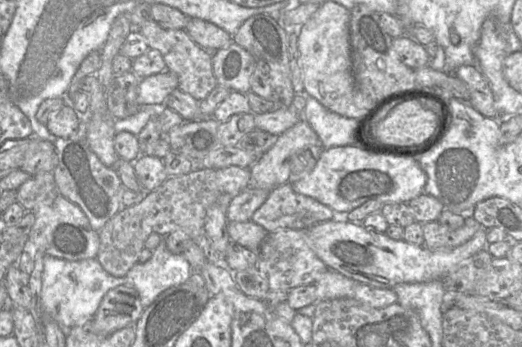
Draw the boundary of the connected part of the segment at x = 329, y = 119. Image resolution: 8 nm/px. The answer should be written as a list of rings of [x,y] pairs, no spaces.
[[[307,94],[304,97],[306,106],[303,118],[318,135],[320,146],[329,149],[352,145],[357,120],[330,111]]]

